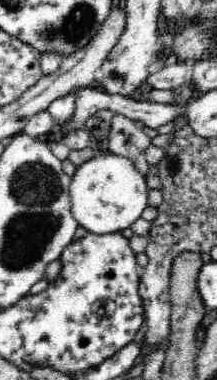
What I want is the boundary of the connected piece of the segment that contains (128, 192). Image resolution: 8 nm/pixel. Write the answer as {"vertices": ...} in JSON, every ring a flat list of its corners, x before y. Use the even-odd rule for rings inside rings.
{"vertices":[[121,155,92,157,78,165,70,178,71,213,77,224,93,235,122,233,141,217,149,203,144,175,130,159]]}

